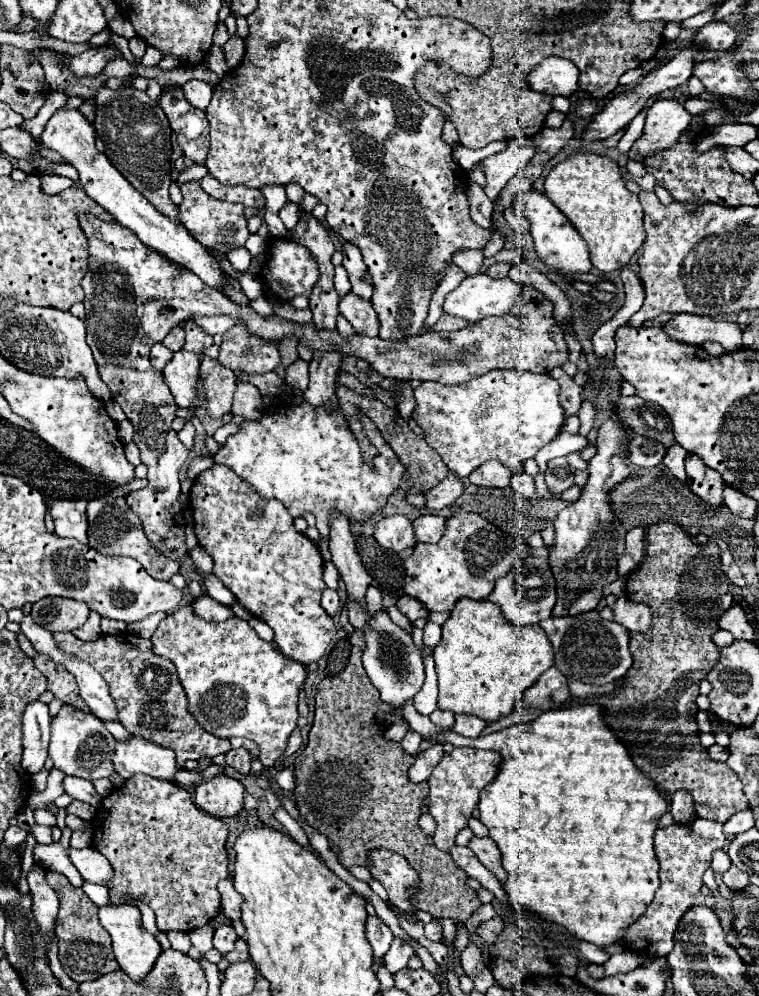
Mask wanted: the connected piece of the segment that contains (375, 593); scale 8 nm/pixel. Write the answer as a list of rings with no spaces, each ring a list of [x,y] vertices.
[[[368,586],[368,594],[366,594],[366,610],[368,612],[378,612],[382,608],[382,594],[378,588]]]

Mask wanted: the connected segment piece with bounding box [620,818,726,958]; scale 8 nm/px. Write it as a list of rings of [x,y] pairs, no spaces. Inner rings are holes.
[[[696,818],[692,824],[674,822],[666,828],[658,828],[654,836],[654,846],[656,846],[656,858],[660,862],[662,884],[652,904],[646,908],[646,912],[632,926],[624,928],[620,944],[644,958],[668,956],[668,952],[672,952],[674,948],[674,934],[684,912],[696,904],[704,904],[702,876],[710,868],[712,854],[716,850],[722,850],[724,842],[726,836],[722,832],[722,824],[716,820]]]

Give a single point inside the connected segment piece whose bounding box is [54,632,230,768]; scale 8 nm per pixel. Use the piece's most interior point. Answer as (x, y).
(151, 703)

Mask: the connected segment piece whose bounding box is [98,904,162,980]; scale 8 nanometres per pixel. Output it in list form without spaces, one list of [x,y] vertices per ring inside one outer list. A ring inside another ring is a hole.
[[[106,904],[106,906],[98,908],[98,918],[100,918],[100,924],[108,930],[110,938],[112,938],[114,956],[116,956],[120,968],[124,972],[128,972],[128,976],[132,976],[132,980],[142,980],[152,970],[162,948],[156,942],[156,938],[150,932],[146,932],[146,928],[142,926],[140,910],[132,904]]]

